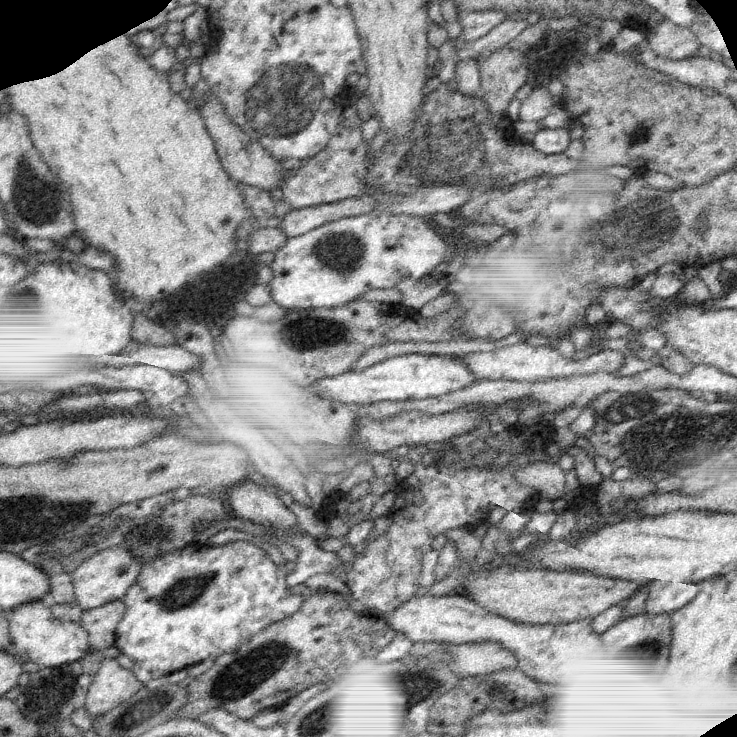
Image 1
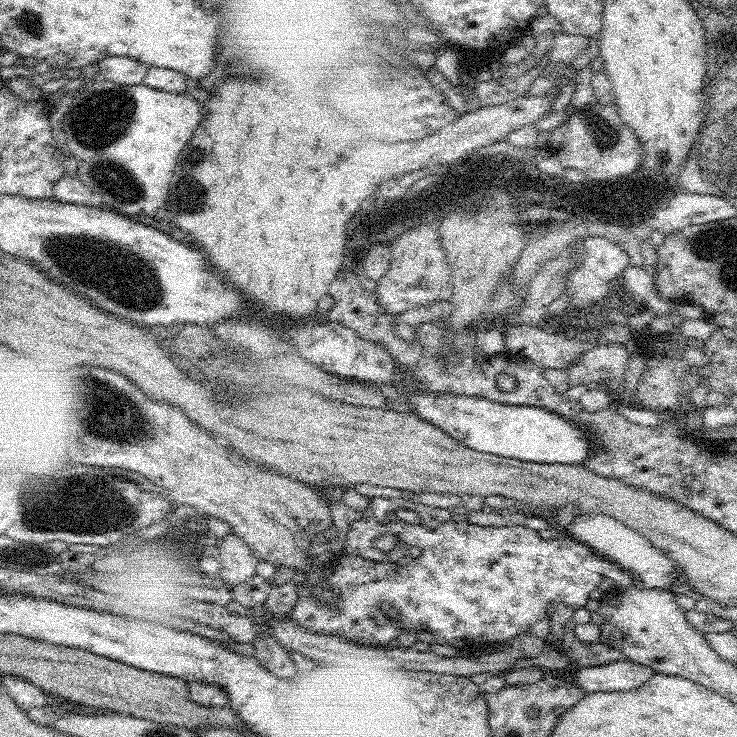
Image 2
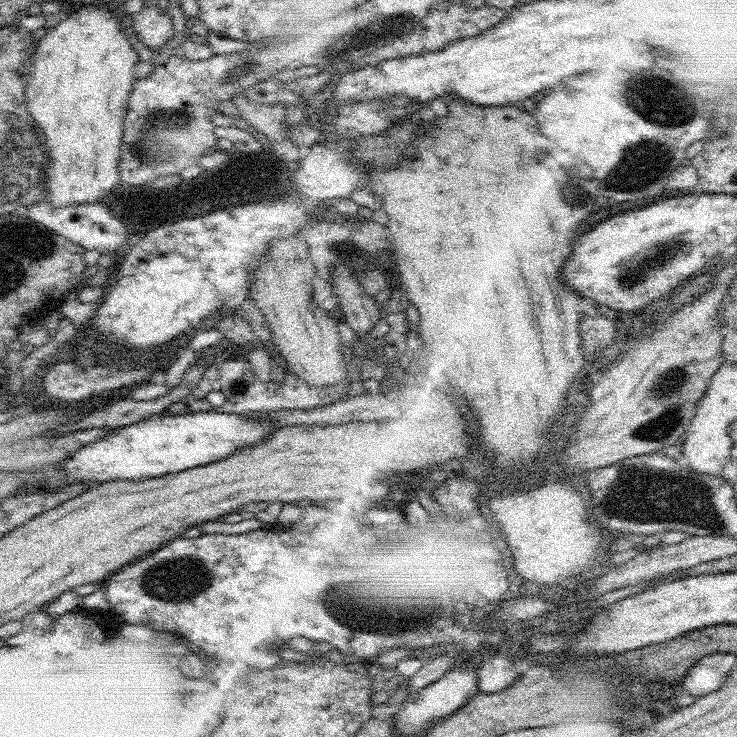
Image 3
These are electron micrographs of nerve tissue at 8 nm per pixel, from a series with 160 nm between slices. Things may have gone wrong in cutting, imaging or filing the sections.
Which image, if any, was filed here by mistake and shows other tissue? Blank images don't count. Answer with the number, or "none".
none

